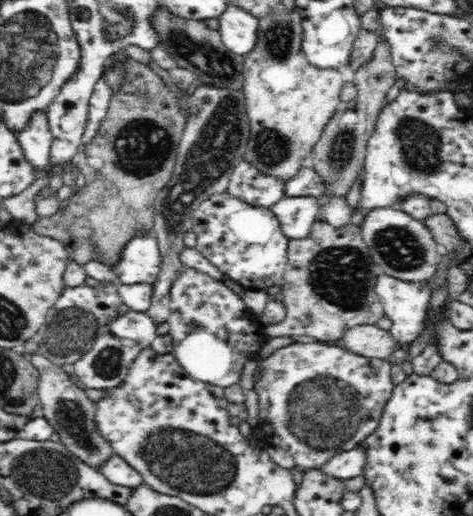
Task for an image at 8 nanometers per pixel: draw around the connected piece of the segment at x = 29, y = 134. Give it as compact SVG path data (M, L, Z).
M42 110L42 112L32 114L25 130L16 134L23 155L38 171L48 166L53 141L46 113Z

